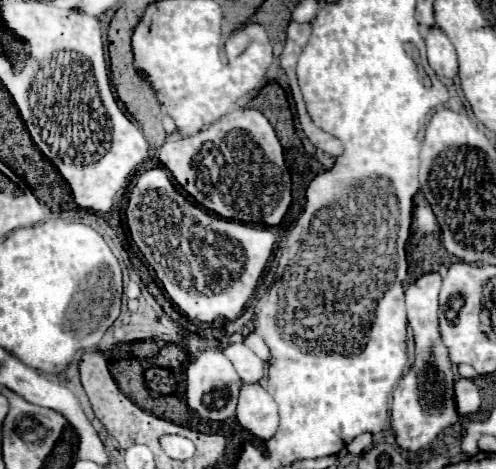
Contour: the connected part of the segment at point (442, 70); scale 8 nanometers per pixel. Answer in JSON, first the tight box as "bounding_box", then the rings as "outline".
{"bounding_box":[426,27,458,79],"outline":[[[430,27],[426,31],[426,47],[428,47],[428,63],[436,71],[436,75],[454,79],[458,75],[458,61],[456,49],[450,43],[450,39],[438,27]]]}

